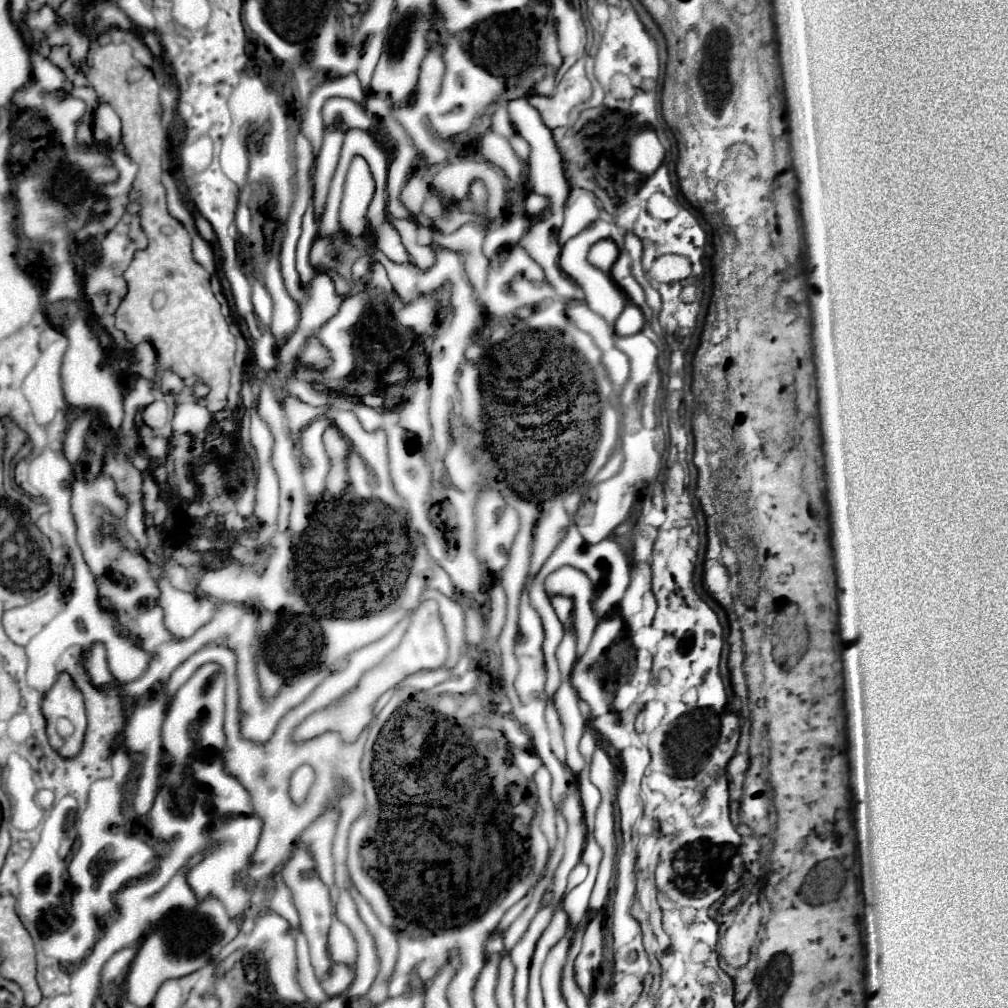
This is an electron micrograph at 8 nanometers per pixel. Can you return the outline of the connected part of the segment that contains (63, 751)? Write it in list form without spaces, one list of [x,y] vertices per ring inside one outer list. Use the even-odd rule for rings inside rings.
[[[67,675],[59,677],[59,681],[51,687],[51,691],[43,699],[43,715],[47,721],[47,739],[55,753],[59,753],[63,759],[73,759],[83,747],[85,729],[87,729],[87,717],[85,717],[85,705],[81,693],[73,687],[71,679]]]

